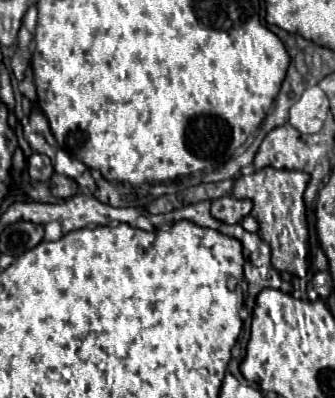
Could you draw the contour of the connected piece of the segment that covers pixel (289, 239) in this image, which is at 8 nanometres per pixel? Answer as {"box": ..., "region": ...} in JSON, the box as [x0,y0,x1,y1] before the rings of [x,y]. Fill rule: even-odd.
{"box":[233,167,309,275],"region":[[[265,167],[251,175],[241,175],[235,179],[233,195],[237,199],[251,199],[253,209],[251,215],[259,223],[259,235],[271,247],[271,265],[279,273],[295,275],[295,259],[297,247],[295,241],[303,243],[307,237],[307,223],[305,223],[305,205],[303,205],[303,191],[307,187],[309,175],[305,171],[287,171],[287,169],[273,169]]]}

